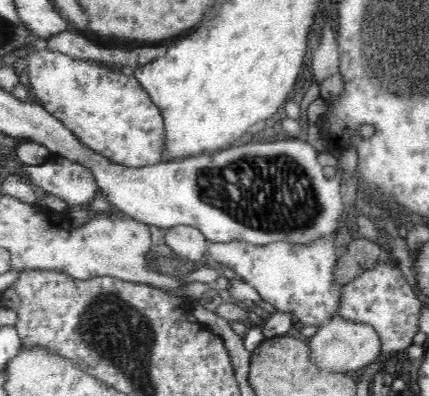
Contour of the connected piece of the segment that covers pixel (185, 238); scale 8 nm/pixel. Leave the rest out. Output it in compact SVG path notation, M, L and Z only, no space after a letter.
M189 225L168 227L165 242L179 258L187 258L196 264L203 263L208 240L199 229Z

